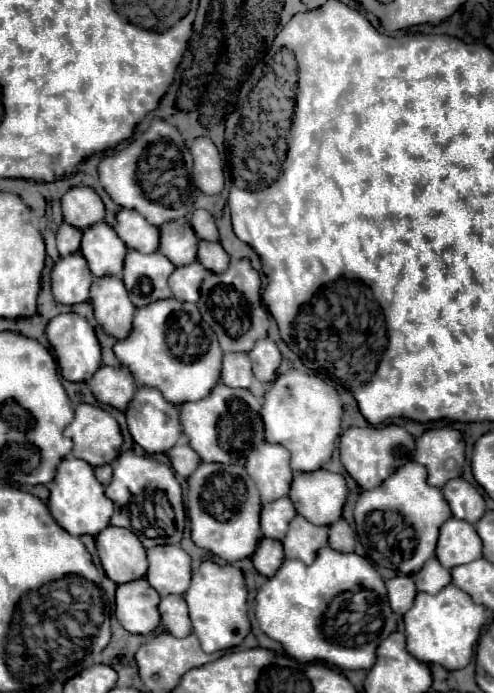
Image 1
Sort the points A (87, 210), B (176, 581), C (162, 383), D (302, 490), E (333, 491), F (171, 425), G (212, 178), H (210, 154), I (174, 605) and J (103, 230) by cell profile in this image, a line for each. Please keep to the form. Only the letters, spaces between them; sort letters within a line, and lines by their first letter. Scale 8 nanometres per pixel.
A
B
C
D E
F
G H
I
J

